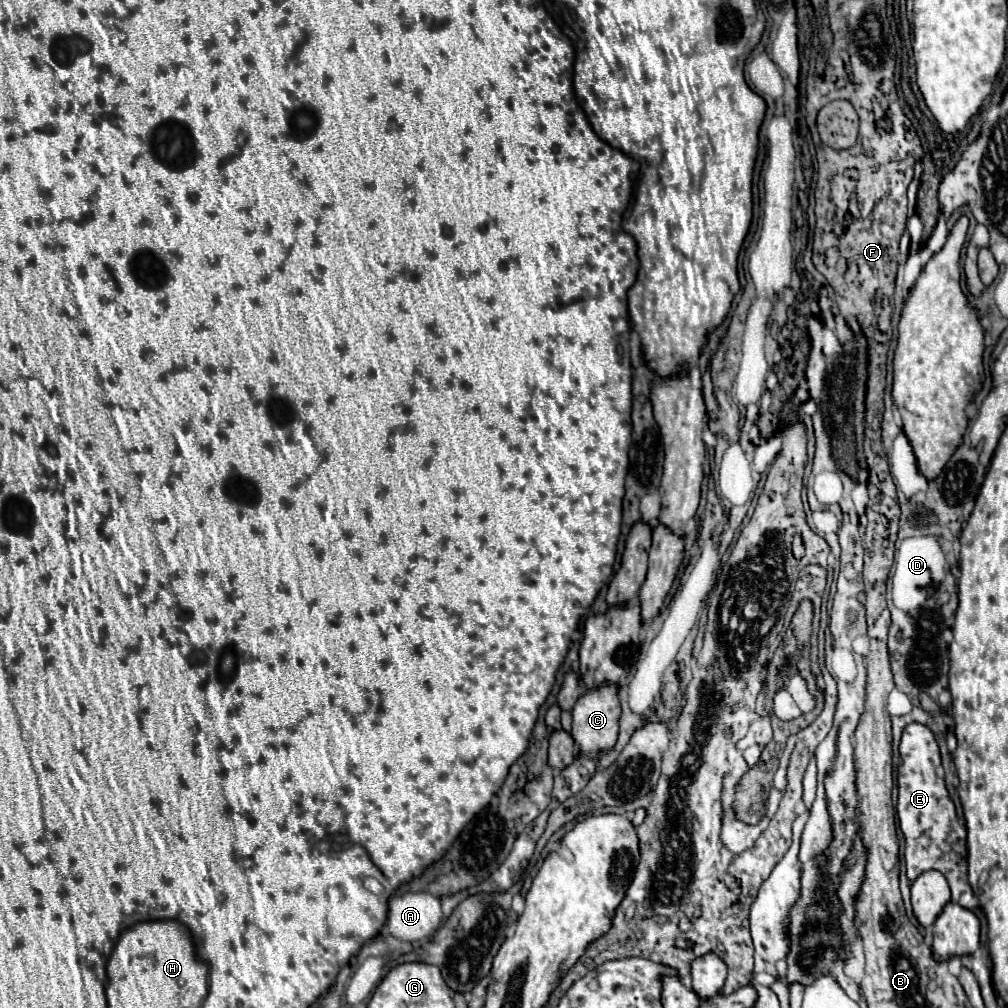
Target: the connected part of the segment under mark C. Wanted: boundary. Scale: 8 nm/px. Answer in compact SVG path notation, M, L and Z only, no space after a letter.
M604 683L594 689L584 689L580 699L576 701L572 709L572 737L580 745L582 755L598 757L600 753L608 751L618 737L618 719L620 719L620 699L618 699L618 687Z

